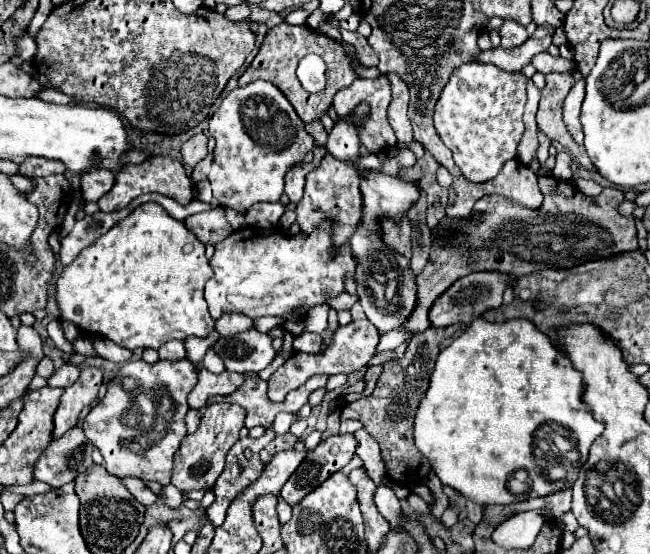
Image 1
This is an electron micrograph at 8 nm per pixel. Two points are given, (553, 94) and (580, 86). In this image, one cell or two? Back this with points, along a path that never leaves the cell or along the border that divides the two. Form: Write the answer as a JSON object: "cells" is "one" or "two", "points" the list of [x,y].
{"cells":"two","points":[[575,83],[568,96],[566,96],[563,105],[563,121],[568,127],[572,138],[578,144],[583,144]]}

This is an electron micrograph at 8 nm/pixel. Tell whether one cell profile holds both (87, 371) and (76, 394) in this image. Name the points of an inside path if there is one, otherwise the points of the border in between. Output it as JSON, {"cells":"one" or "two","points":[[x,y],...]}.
{"cells":"one","points":[[83,394]]}

